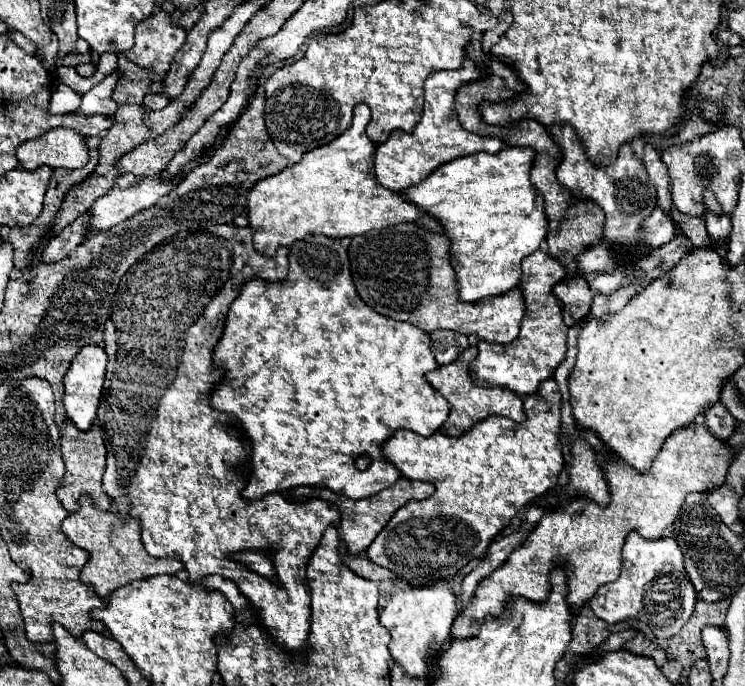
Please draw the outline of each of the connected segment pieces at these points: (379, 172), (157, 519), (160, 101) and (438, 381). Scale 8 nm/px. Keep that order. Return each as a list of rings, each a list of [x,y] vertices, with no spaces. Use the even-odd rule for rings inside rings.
[[[464,65],[462,69],[456,71],[436,71],[432,73],[426,83],[424,83],[424,117],[420,119],[420,123],[414,127],[414,133],[404,133],[404,131],[394,131],[388,141],[380,143],[376,147],[376,181],[388,189],[394,191],[404,191],[410,185],[416,185],[420,181],[424,181],[434,169],[438,169],[440,165],[458,159],[458,157],[466,157],[472,153],[498,153],[504,143],[500,139],[494,137],[480,137],[474,135],[470,131],[466,131],[460,123],[458,123],[458,115],[454,111],[454,95],[458,91],[458,87],[462,87],[462,83],[470,83],[474,79],[482,79],[486,77],[484,69],[478,69],[474,65]]]
[[[206,225],[194,231],[178,231],[130,267],[112,297],[112,311],[104,331],[108,371],[98,421],[108,449],[102,487],[114,499],[110,511],[122,517],[138,517],[146,551],[152,557],[180,559],[188,571],[190,583],[202,581],[212,573],[232,579],[250,599],[264,631],[284,649],[302,651],[310,629],[310,589],[304,575],[306,565],[326,527],[338,527],[340,511],[334,503],[322,499],[292,503],[278,492],[267,494],[261,500],[246,501],[240,495],[240,483],[246,483],[248,477],[244,471],[234,469],[246,469],[250,465],[248,439],[234,415],[210,405],[214,385],[224,379],[224,371],[212,363],[212,351],[222,337],[226,311],[248,279],[286,279],[288,249],[282,255],[286,261],[284,265],[278,265],[274,259],[258,253],[252,245],[250,227]],[[252,549],[270,551],[274,555],[278,581],[286,585],[276,585],[228,559],[230,553]]]
[[[148,93],[148,95],[146,95],[146,107],[152,109],[152,111],[166,107],[166,103],[170,103],[170,101],[168,101],[166,95],[162,95],[162,93]]]
[[[456,359],[450,365],[438,367],[438,369],[430,371],[426,375],[426,379],[452,405],[452,413],[440,429],[442,433],[446,433],[450,437],[464,435],[466,431],[470,431],[470,427],[474,427],[478,421],[486,419],[490,415],[504,415],[504,417],[510,417],[512,421],[518,421],[518,423],[522,423],[526,419],[526,413],[522,409],[522,397],[514,395],[512,391],[506,391],[504,387],[498,389],[498,387],[478,387],[478,385],[474,385],[474,381],[470,379],[470,373],[468,373],[468,361],[466,359]]]

